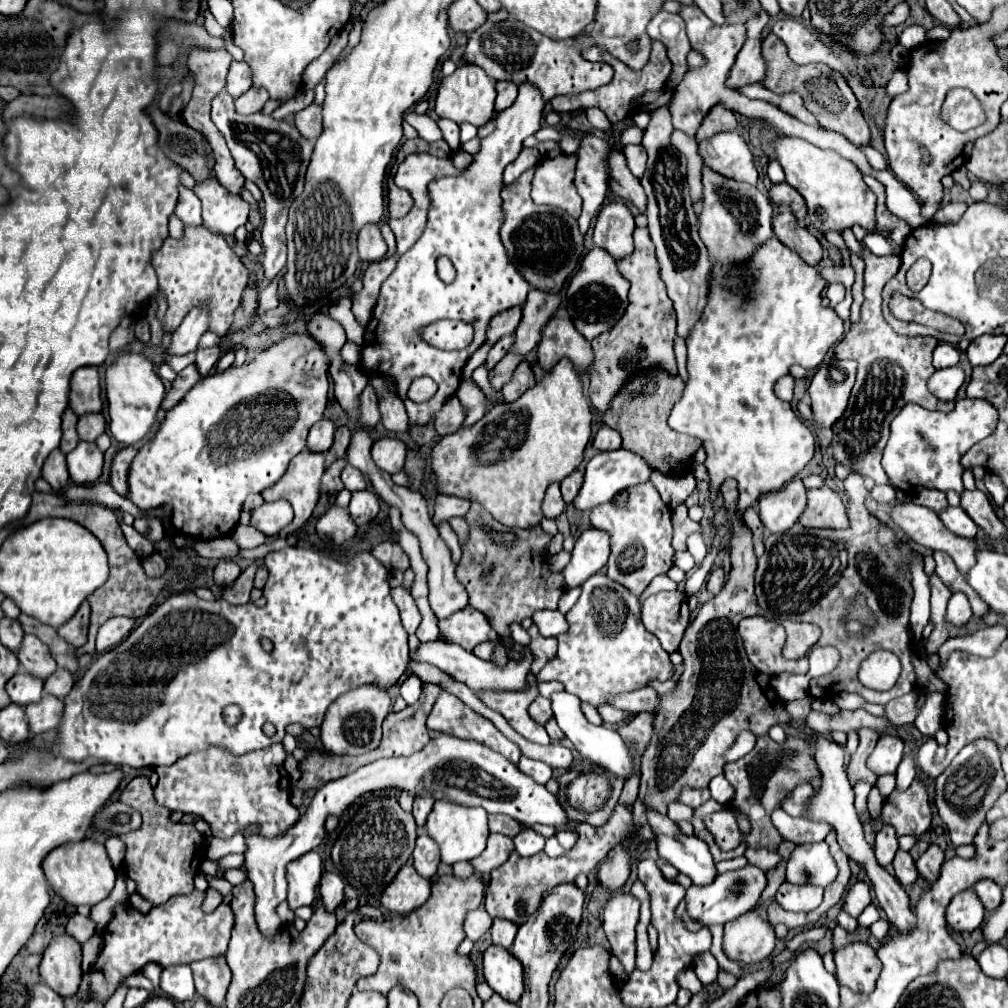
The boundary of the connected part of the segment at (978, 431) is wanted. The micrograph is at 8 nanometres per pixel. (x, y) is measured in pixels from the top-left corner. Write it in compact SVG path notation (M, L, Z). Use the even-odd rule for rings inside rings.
M960 399L956 401L954 409L944 413L944 411L928 411L916 403L908 403L892 421L890 425L890 439L884 449L882 457L882 467L890 479L890 485L900 489L900 491L912 491L912 489L938 489L938 491L962 491L962 455L978 441L988 437L998 425L998 411L988 405L984 399Z

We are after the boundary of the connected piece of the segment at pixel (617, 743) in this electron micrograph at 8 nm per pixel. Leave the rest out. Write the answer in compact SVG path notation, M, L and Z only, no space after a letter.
M566 691L552 695L552 709L554 709L554 717L556 717L560 729L566 733L566 737L572 741L574 749L576 749L584 759L588 759L592 765L598 765L598 767L602 767L604 771L612 773L616 779L628 781L628 779L636 773L628 745L622 741L622 737L620 737L616 731L612 731L612 729L608 729L608 727L604 727L604 725L600 725L600 727L592 725L592 723L584 717L584 713L582 713L582 709L580 709L580 703L582 703L582 701L580 701L576 695L570 695L570 693L566 693Z

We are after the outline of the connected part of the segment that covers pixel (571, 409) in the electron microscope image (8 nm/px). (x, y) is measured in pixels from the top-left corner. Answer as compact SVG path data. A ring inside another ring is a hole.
M562 359L554 369L528 389L514 403L492 405L486 415L470 427L464 427L452 435L442 437L432 449L432 471L436 475L440 495L454 495L480 503L498 523L506 527L536 527L542 521L542 499L552 483L560 483L582 461L584 449L590 441L592 413L582 389L582 381L568 359Z

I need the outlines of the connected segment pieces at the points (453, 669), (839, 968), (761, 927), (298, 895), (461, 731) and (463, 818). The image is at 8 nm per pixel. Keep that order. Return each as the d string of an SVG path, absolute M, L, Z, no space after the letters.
M438 639L438 641L428 641L428 643L420 643L416 647L416 651L410 651L410 661L416 661L416 663L430 663L434 667L438 667L440 671L448 673L452 679L456 681L462 681L466 683L470 689L490 689L490 691L522 691L526 689L526 673L530 671L531 663L533 662L533 654L529 646L524 647L525 659L522 663L516 663L516 661L510 661L506 667L496 667L492 665L490 661L484 661L484 659L478 659L474 653L462 649L460 645L456 643L448 643L444 639Z
M852 943L834 951L836 979L854 993L872 993L880 975L880 959L868 943Z
M748 911L724 925L724 953L732 961L756 965L768 959L774 947L774 929L756 911Z
M310 851L308 855L288 863L286 881L288 881L290 909L312 905L312 901L316 899L320 875L322 875L322 861L316 851Z
M442 691L442 693L440 693L440 697L438 697L438 701L436 701L436 705L434 705L434 709L432 709L430 717L428 717L428 729L438 731L438 733L446 733L446 735L454 735L454 737L460 737L460 739L478 741L478 743L482 743L482 745L486 745L486 747L490 747L490 749L498 753L502 753L502 755L504 755L508 761L512 761L512 763L518 763L518 759L520 759L520 755L522 755L522 753L520 753L520 747L518 747L516 743L512 743L510 739L506 739L506 737L494 727L494 723L492 723L490 719L482 717L480 713L476 713L474 709L470 709L466 703L462 703L456 695L452 695L452 693L448 693L448 691Z
M436 801L432 813L428 815L426 829L428 829L428 835L438 843L442 861L446 865L454 865L458 861L470 861L484 851L486 839L488 839L488 815L484 813L484 809Z

